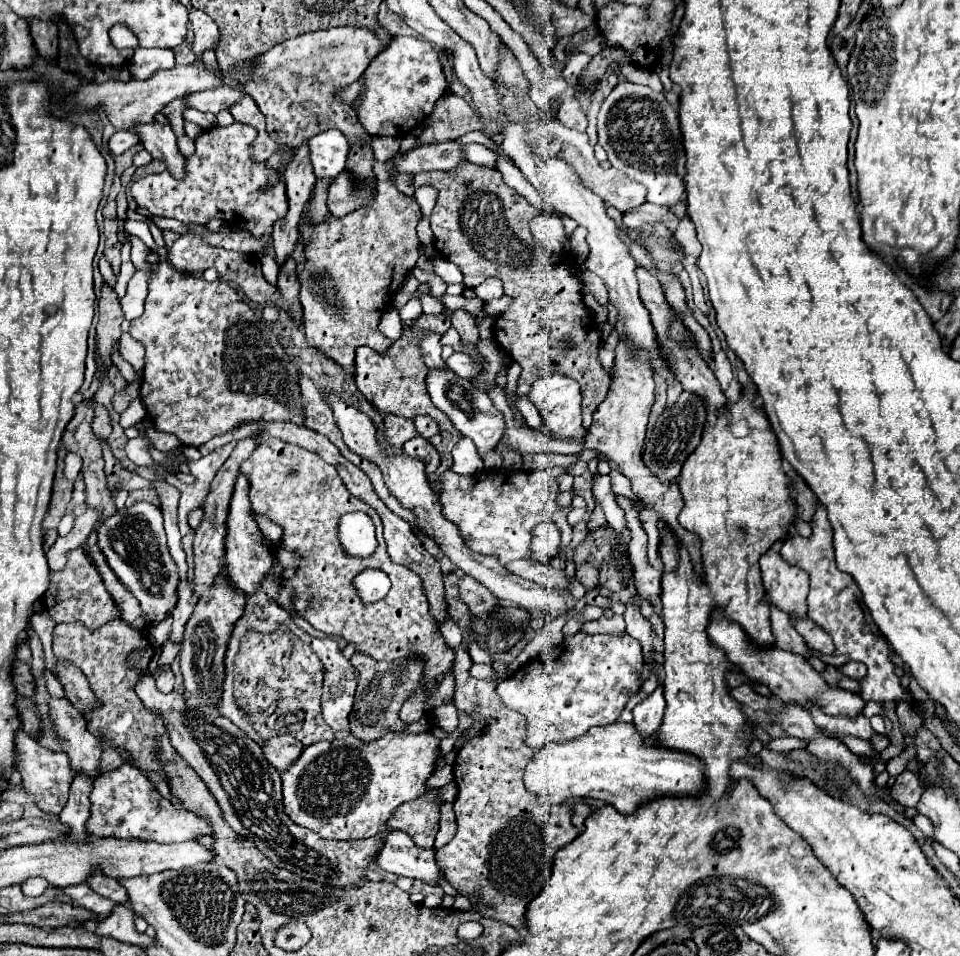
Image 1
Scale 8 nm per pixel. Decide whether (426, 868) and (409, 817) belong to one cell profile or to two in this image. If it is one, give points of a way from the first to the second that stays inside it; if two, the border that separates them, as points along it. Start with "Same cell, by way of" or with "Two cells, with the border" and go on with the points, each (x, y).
Two cells, with the border (388, 832), (394, 830), (405, 831), (406, 834), (410, 835), (410, 838), (413, 838), (413, 841), (419, 847), (425, 849), (434, 848)

